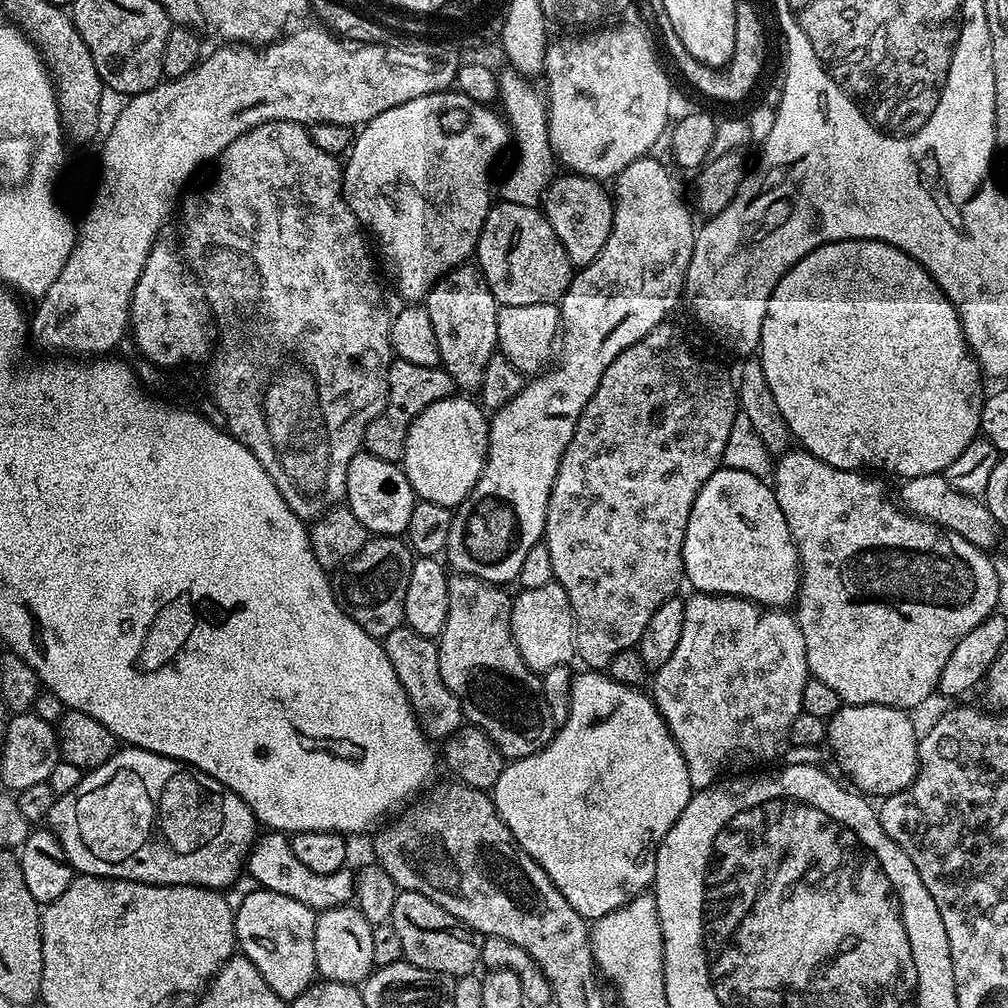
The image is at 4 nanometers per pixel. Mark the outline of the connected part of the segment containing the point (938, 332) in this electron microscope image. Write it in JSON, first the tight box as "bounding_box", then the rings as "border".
{"bounding_box":[758,240,986,478],"border":[[[837,240],[814,249],[809,256],[803,256],[782,277],[772,297],[768,299],[766,318],[760,331],[758,359],[766,374],[770,394],[774,402],[778,402],[778,410],[782,410],[782,418],[788,424],[789,433],[795,439],[796,436],[800,439],[799,447],[803,451],[814,454],[835,468],[881,468],[884,472],[893,472],[899,478],[943,473],[950,462],[954,462],[954,458],[958,458],[958,454],[962,454],[962,450],[966,450],[966,446],[977,439],[980,432],[980,411],[986,395],[985,381],[982,379],[980,364],[964,337],[956,308],[934,282],[932,275],[914,257],[881,240]]]}

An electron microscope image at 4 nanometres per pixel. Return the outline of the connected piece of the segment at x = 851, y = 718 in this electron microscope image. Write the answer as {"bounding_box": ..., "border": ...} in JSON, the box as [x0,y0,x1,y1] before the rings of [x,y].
{"bounding_box":[827,704,920,798],"border":[[[844,704],[827,720],[827,747],[832,747],[831,755],[840,764],[840,771],[853,780],[861,793],[877,792],[880,798],[893,796],[903,788],[909,788],[916,777],[916,769],[920,767],[920,749],[918,747],[918,731],[903,708],[891,708],[881,704]]]}

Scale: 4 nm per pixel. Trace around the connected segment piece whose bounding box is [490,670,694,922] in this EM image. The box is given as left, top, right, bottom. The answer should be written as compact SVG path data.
M584 670L581 673L581 676L579 673L572 681L572 697L568 703L566 722L555 729L551 742L542 751L505 763L498 782L490 789L490 795L496 812L502 822L506 822L510 834L514 834L522 850L526 850L526 854L530 854L530 858L534 858L534 862L538 862L538 866L546 870L550 882L554 882L562 898L566 898L566 902L574 906L577 914L584 917L585 921L595 922L653 887L656 879L656 852L668 831L675 826L682 810L686 810L686 806L692 801L694 789L686 770L686 762L651 695L638 688L622 686L622 682L614 682L600 670Z

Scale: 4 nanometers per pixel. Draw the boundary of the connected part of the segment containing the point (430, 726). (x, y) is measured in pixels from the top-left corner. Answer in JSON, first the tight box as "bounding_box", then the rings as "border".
{"bounding_box":[383,626,465,742],"border":[[[407,626],[396,628],[389,636],[383,637],[384,653],[390,658],[390,666],[394,666],[394,674],[398,674],[398,682],[412,703],[412,711],[421,730],[429,740],[443,742],[450,734],[454,734],[465,723],[464,711],[460,709],[460,699],[442,682],[440,673],[440,650],[437,641],[430,636],[423,636]]]}

